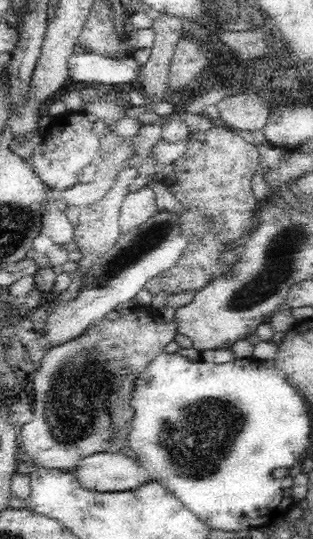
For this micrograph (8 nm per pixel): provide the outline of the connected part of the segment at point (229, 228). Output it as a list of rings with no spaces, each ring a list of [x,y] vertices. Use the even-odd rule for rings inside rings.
[[[217,126],[212,130],[190,131],[182,140],[184,152],[182,156],[171,159],[172,170],[161,182],[170,190],[170,194],[176,198],[180,212],[173,213],[173,219],[177,224],[180,237],[184,238],[186,244],[180,253],[174,266],[168,270],[152,276],[145,283],[144,288],[150,296],[166,294],[166,296],[178,296],[178,294],[197,294],[206,289],[210,284],[218,283],[223,279],[232,281],[237,274],[237,267],[241,264],[243,256],[238,251],[238,240],[244,235],[252,232],[258,225],[257,214],[260,212],[261,204],[257,202],[252,191],[252,176],[256,174],[259,157],[258,145],[247,142],[238,131],[226,126]],[[234,253],[234,260],[225,262],[227,254]]]

